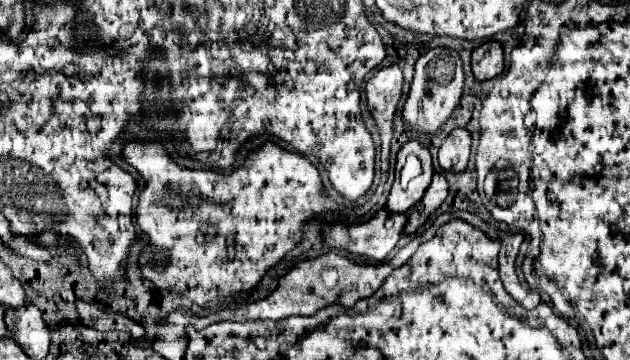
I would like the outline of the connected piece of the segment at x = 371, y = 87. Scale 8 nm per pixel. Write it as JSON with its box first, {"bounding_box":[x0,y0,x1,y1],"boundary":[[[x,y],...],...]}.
{"bounding_box":[365,66,404,170],"boundary":[[[400,66],[376,70],[365,85],[365,98],[370,114],[382,132],[382,170],[390,166],[390,140],[394,134],[394,114],[402,98],[404,75]]]}

